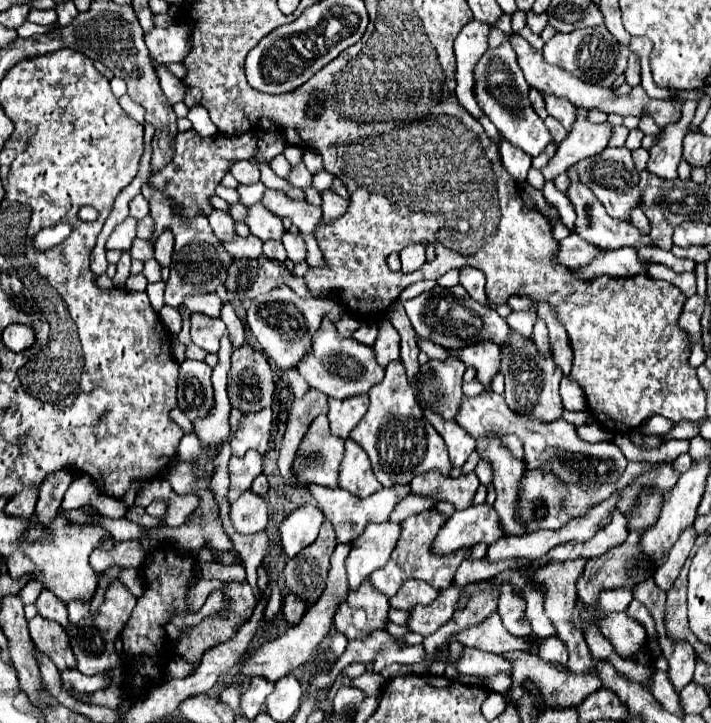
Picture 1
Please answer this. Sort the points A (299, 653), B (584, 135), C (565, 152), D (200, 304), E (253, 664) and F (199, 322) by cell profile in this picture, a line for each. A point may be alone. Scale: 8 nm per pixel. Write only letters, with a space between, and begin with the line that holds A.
A E
B C
D
F

